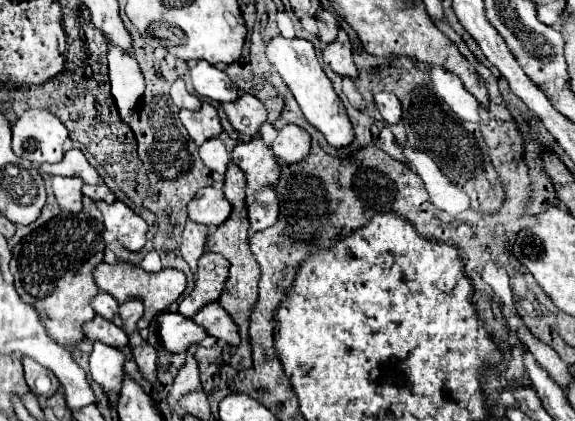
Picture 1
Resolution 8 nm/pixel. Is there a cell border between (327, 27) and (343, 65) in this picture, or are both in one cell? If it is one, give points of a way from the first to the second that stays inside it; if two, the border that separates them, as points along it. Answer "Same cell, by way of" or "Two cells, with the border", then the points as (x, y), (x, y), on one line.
Two cells, with the border (322, 46), (331, 44), (336, 39), (337, 29), (340, 27)

